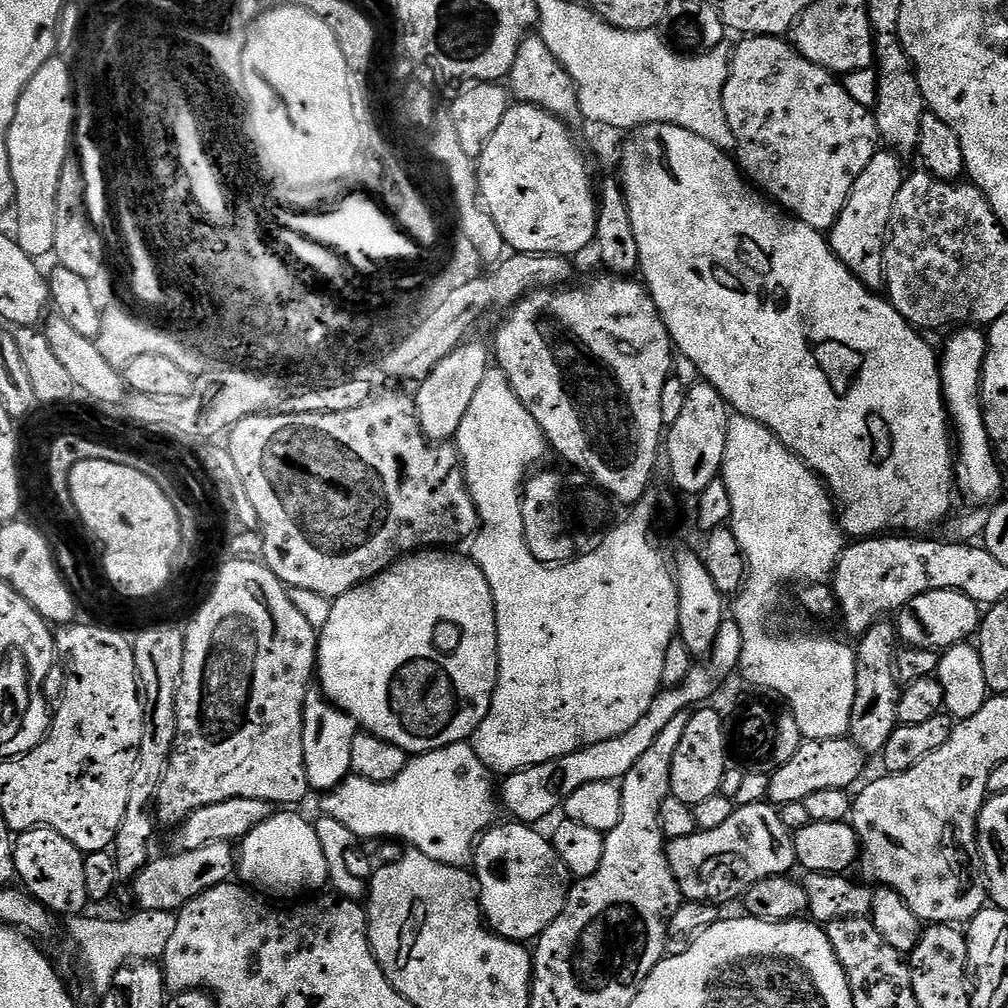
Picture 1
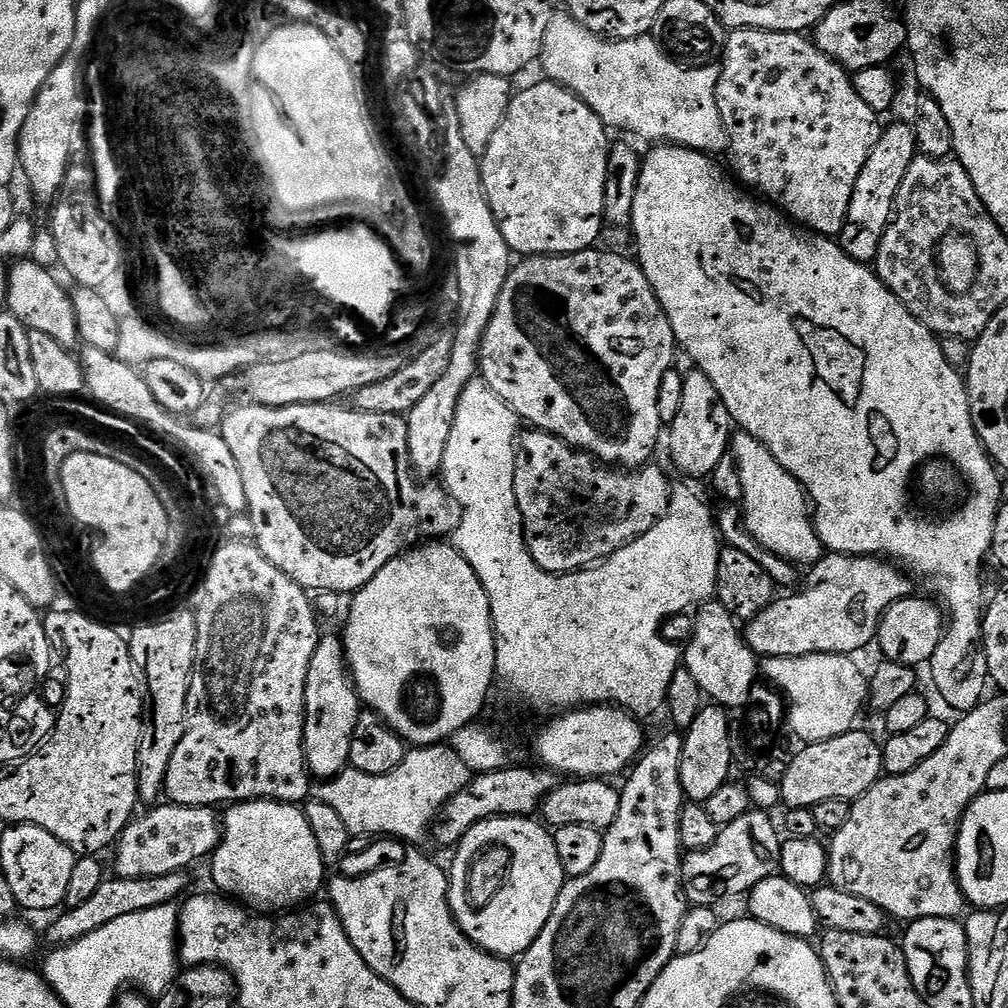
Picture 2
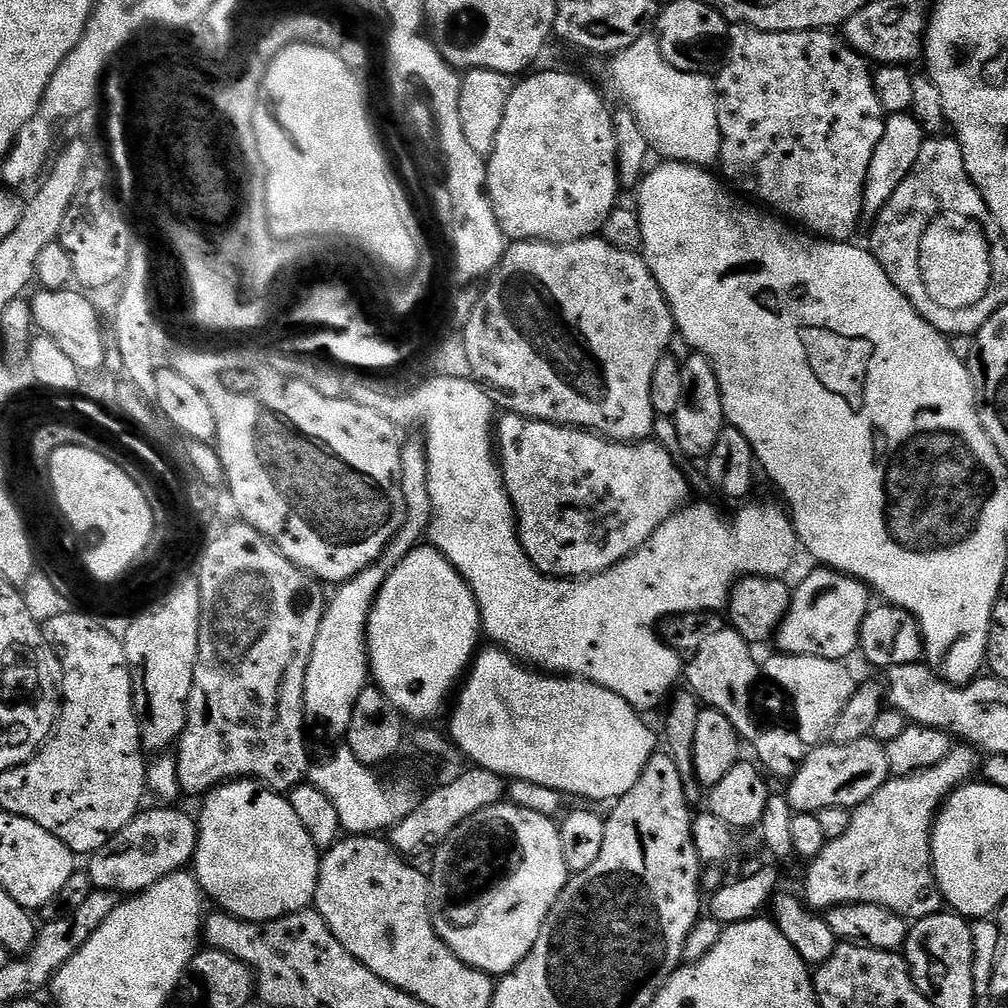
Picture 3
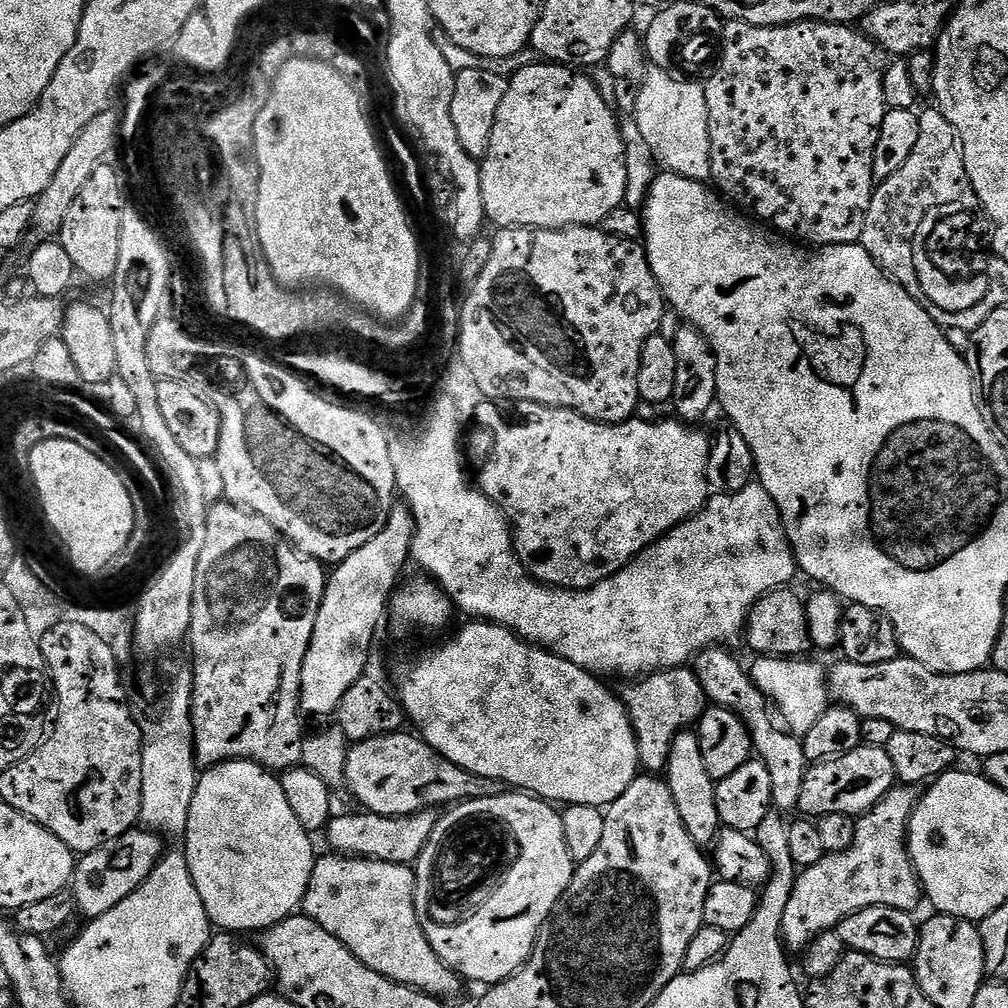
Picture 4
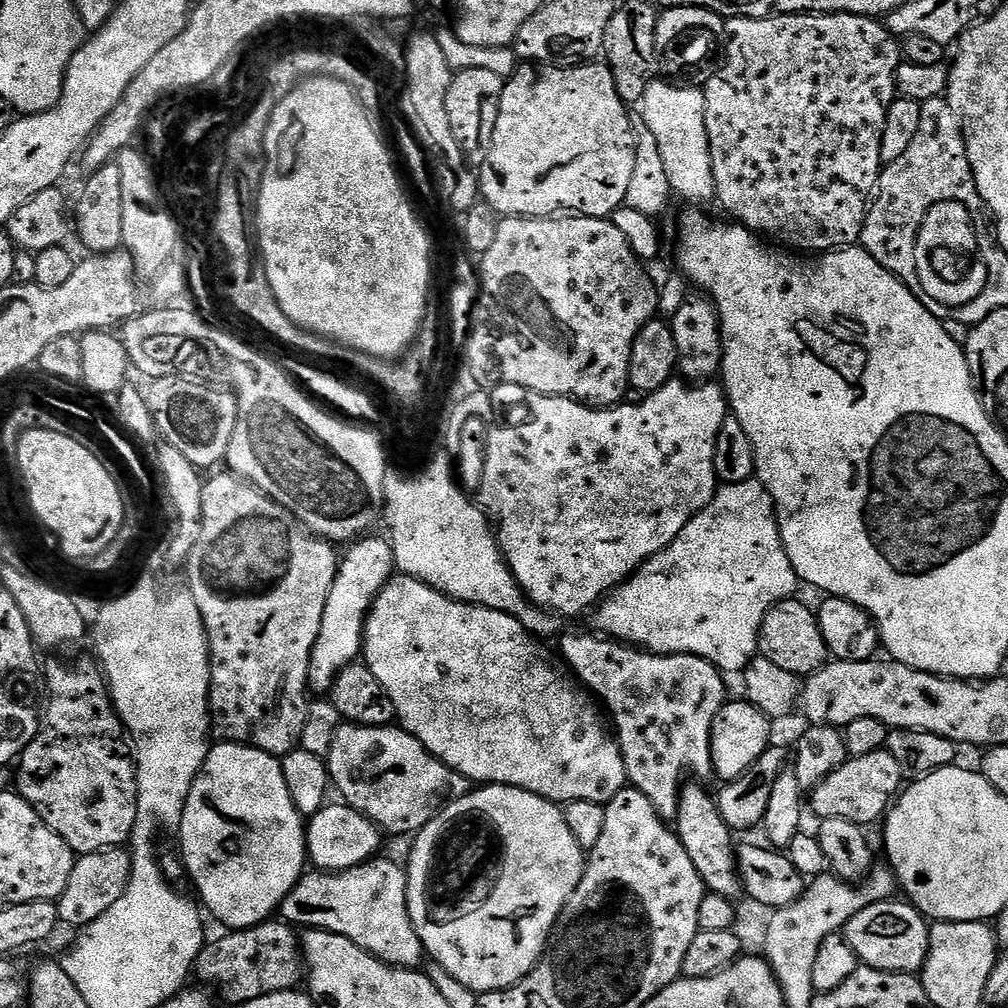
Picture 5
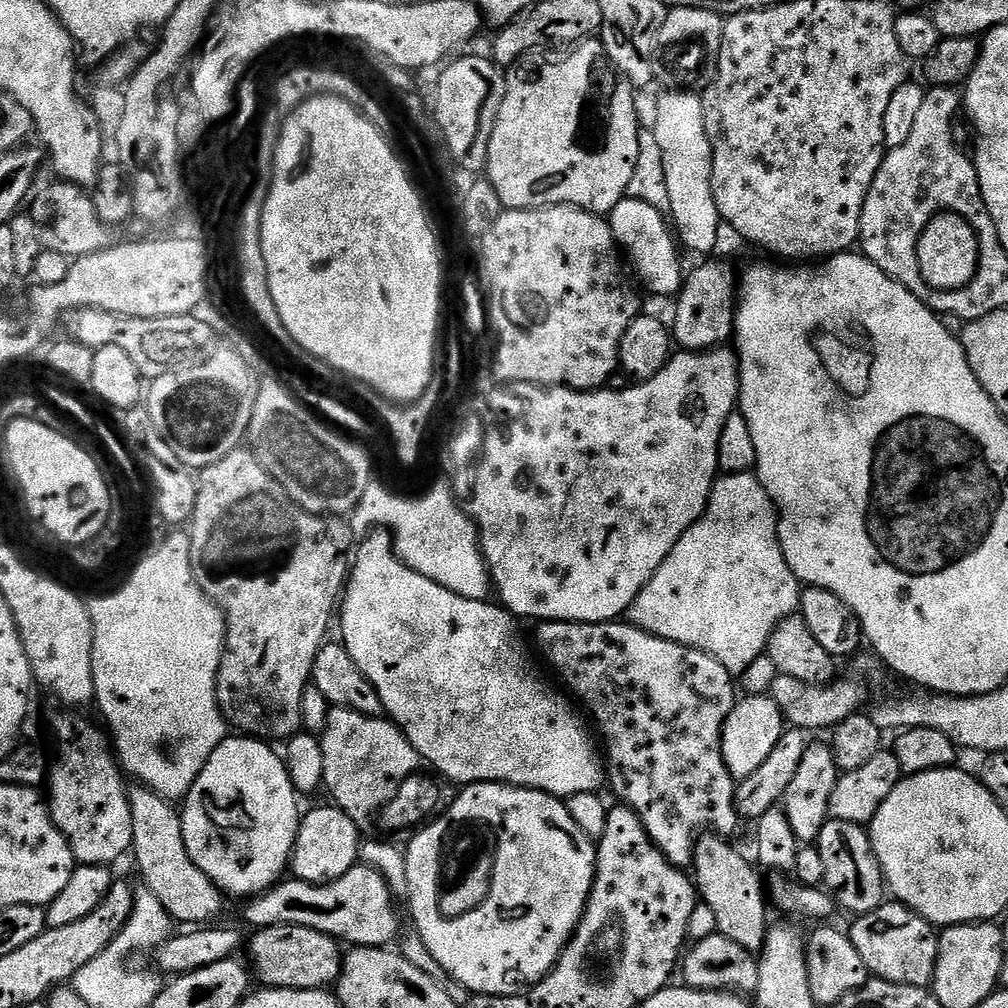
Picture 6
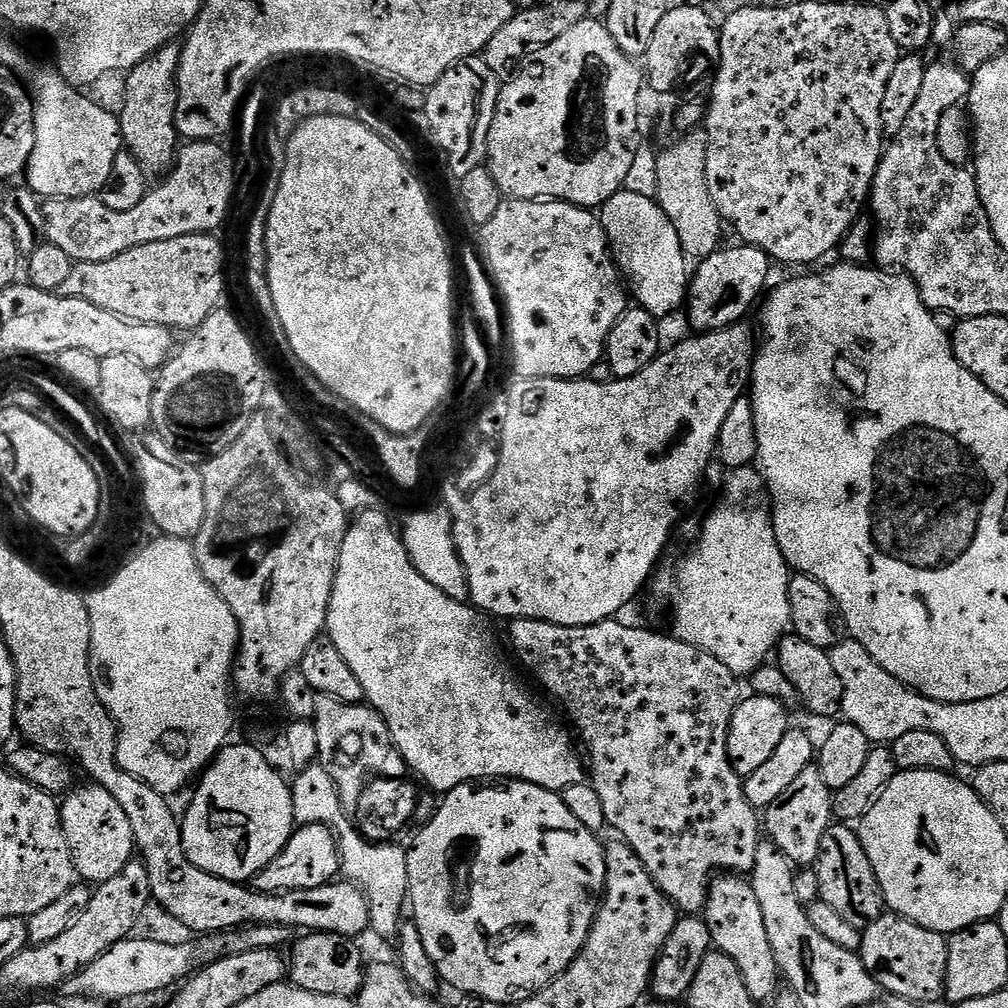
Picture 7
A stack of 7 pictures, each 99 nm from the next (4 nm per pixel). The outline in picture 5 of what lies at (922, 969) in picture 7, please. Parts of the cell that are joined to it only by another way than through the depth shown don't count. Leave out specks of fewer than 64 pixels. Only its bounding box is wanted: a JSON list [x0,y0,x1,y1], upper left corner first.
[842,898,929,974]

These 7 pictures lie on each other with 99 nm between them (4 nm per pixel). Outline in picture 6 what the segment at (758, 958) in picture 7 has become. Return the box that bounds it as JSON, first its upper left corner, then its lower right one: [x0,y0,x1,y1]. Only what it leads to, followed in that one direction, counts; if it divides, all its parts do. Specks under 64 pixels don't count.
[691,834,770,954]

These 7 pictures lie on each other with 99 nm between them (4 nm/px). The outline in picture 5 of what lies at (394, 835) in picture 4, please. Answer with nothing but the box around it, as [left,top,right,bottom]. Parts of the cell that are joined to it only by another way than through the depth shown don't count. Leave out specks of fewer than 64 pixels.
[306,802,382,872]

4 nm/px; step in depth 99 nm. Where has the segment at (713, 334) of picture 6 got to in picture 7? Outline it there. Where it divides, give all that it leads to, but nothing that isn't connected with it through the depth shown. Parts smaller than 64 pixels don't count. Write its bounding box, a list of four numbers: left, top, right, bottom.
[686,242,774,333]

